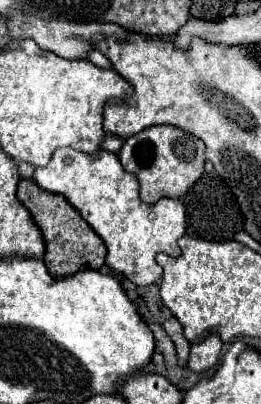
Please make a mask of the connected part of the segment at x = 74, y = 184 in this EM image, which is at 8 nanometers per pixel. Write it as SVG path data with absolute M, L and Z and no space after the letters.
M61 147L53 153L45 167L35 169L33 179L37 185L41 185L41 189L63 195L75 207L75 211L83 215L87 225L107 245L105 265L117 273L123 273L135 285L151 285L161 281L163 269L155 261L157 253L163 251L171 257L181 255L177 239L187 229L181 201L161 199L155 205L141 203L137 179L123 171L115 153L99 151L85 155L75 149Z

